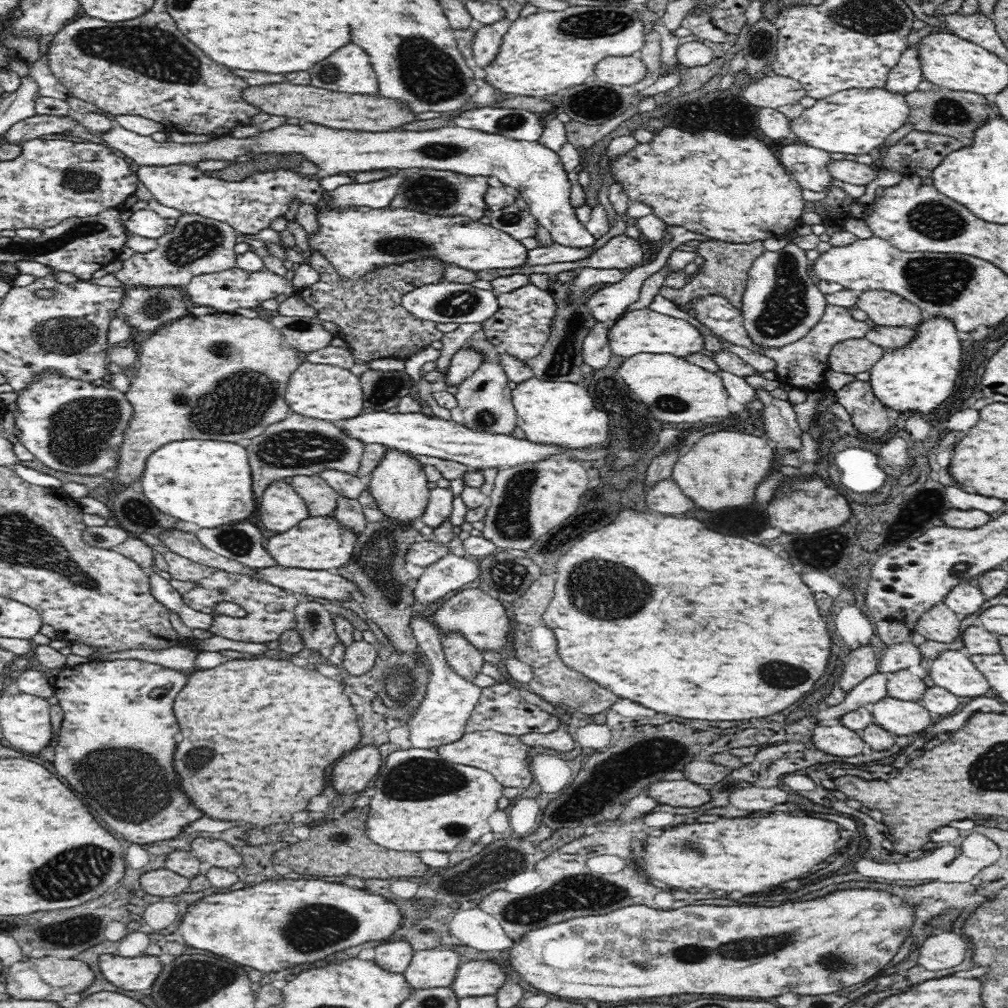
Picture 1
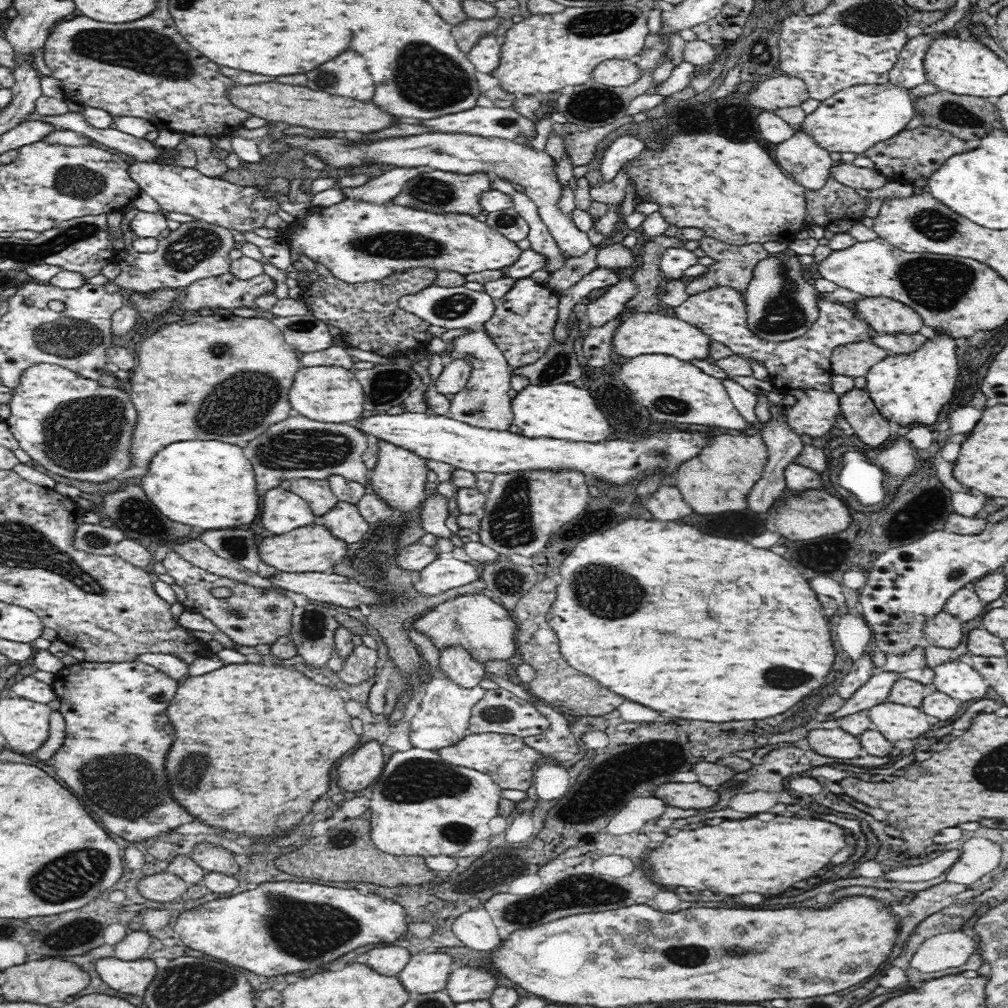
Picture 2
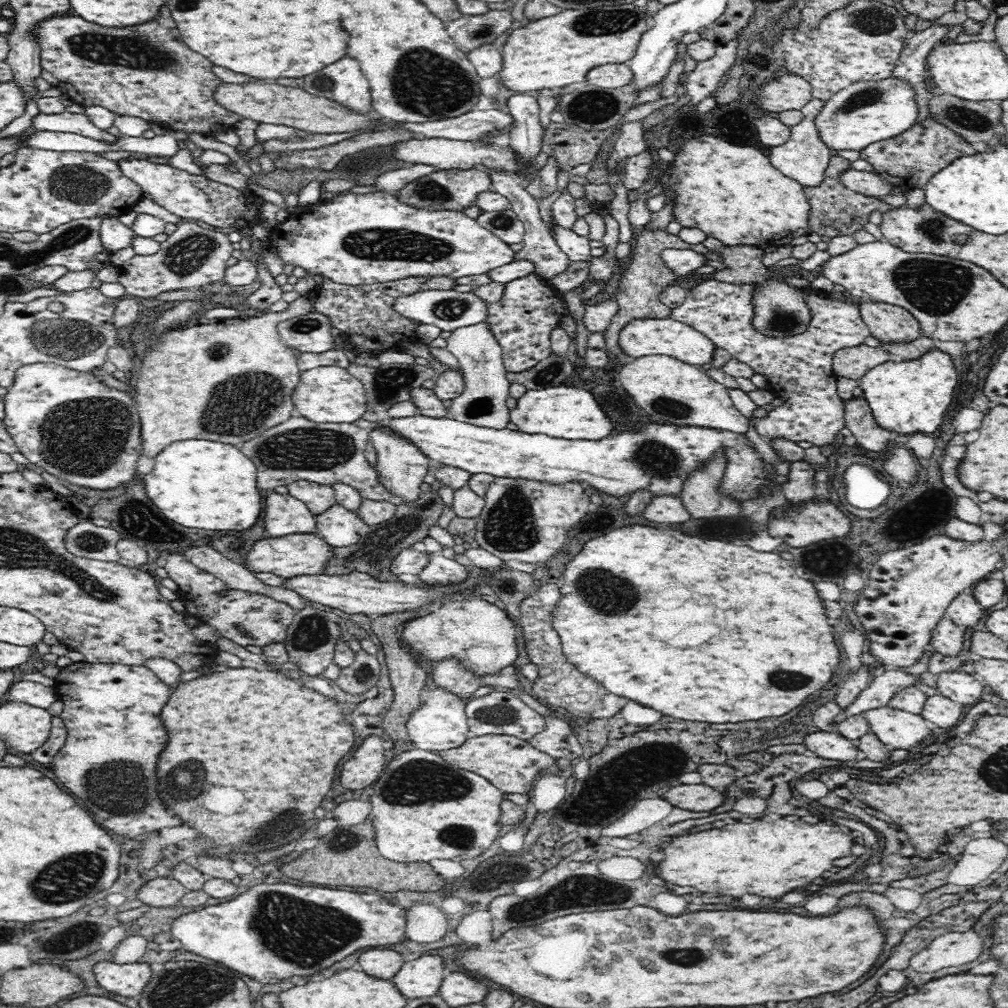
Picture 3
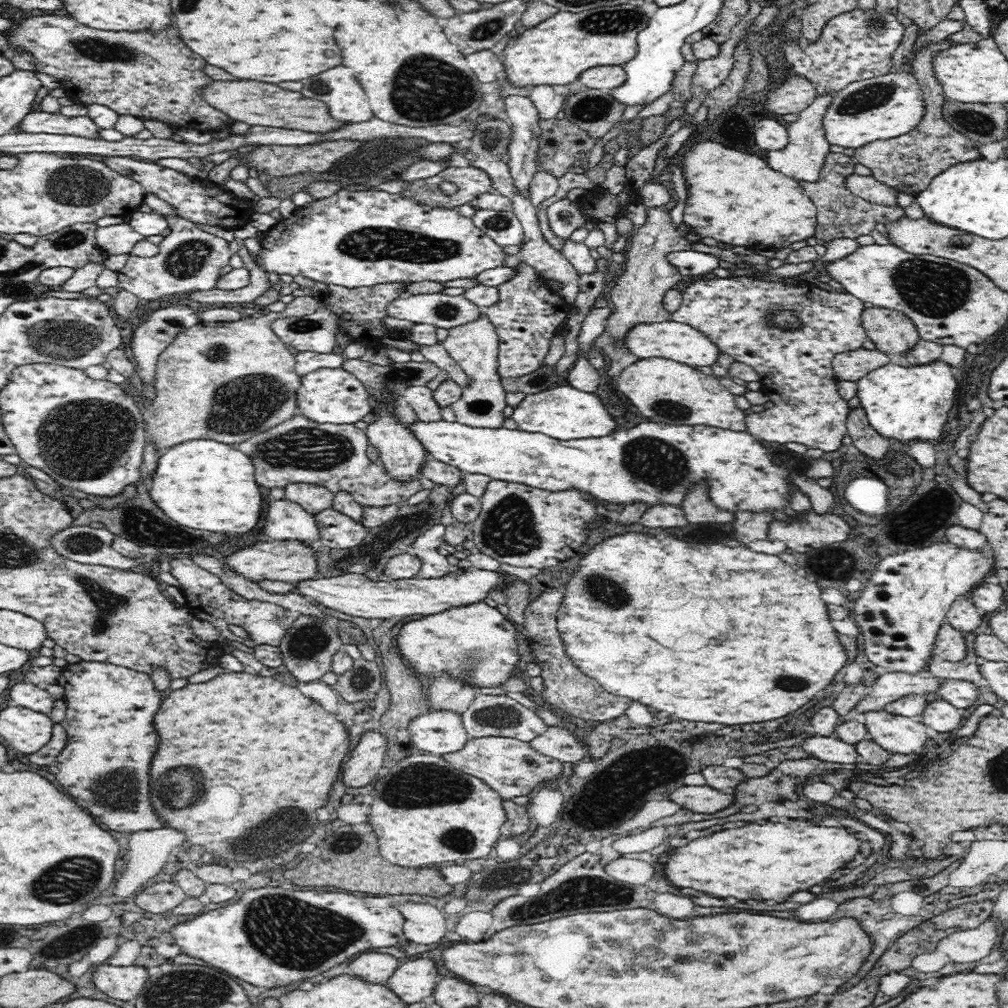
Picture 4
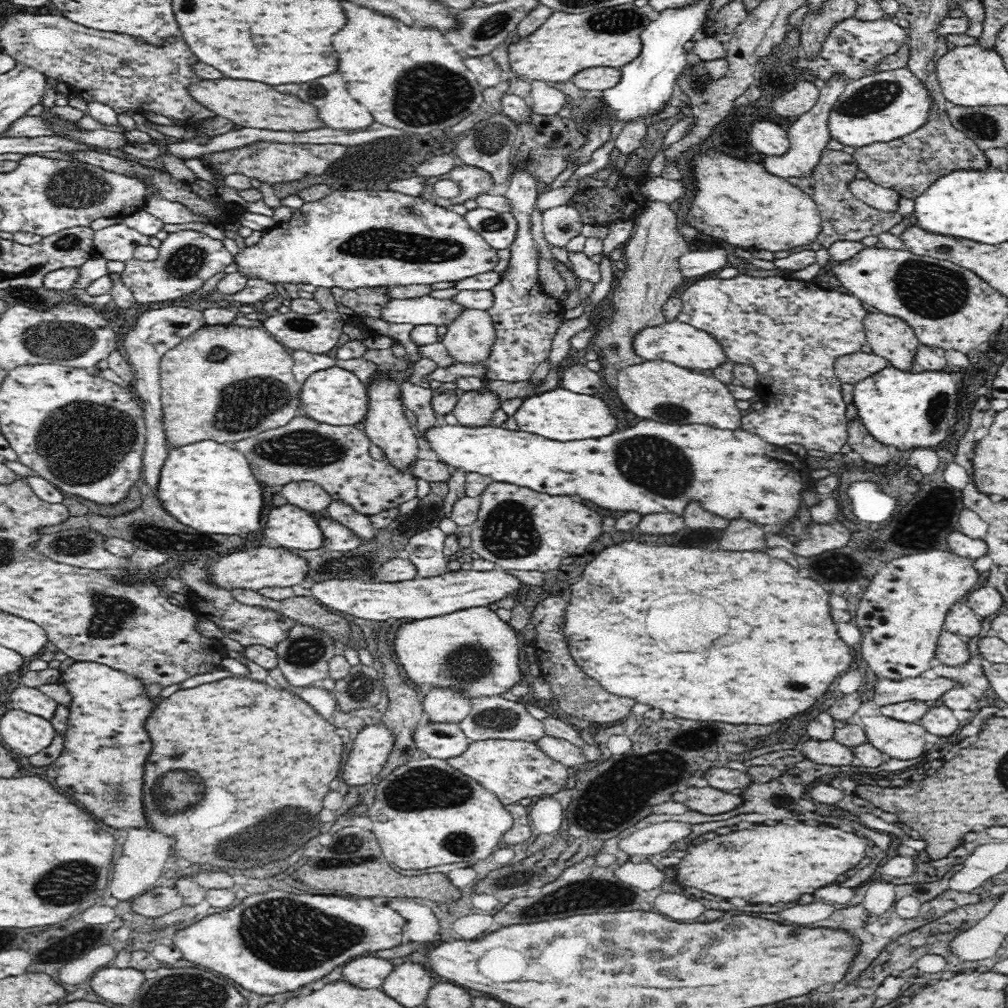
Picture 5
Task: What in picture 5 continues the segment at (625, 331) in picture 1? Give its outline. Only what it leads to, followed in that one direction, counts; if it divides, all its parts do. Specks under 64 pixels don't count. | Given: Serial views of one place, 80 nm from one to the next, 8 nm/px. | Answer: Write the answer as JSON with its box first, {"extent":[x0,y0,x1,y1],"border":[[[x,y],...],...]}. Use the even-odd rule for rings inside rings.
{"extent":[631,321,728,370],"border":[[[666,321],[660,326],[643,327],[631,340],[634,352],[646,361],[665,359],[666,362],[677,363],[678,366],[689,367],[690,370],[714,370],[728,362],[722,345],[714,340],[706,331],[698,330],[691,324],[675,321]]]}

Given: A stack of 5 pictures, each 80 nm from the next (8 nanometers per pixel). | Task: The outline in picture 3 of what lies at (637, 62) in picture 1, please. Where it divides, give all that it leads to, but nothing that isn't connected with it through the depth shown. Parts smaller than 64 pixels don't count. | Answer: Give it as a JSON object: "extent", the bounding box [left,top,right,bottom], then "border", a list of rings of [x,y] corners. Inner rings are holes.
{"extent":[587,63,633,90],"border":[[[606,63],[589,70],[587,84],[593,84],[600,90],[608,88],[627,88],[633,80],[633,69],[627,63]]]}

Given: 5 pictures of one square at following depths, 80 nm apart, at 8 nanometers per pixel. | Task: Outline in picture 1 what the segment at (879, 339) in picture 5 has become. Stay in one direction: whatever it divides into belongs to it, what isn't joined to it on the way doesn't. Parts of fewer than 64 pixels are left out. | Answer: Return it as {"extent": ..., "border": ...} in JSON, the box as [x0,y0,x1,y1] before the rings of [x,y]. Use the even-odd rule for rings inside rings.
{"extent":[854,290,922,329],"border":[[[874,290],[863,291],[854,308],[867,312],[869,319],[882,326],[906,326],[911,329],[922,322],[922,309],[909,299],[902,298],[896,291]]]}

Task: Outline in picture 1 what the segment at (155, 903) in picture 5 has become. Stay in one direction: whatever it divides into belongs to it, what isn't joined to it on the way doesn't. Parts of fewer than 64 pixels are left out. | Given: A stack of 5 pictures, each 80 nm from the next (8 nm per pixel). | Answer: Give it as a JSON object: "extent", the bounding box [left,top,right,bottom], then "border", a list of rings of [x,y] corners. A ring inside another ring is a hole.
{"extent":[140,868,190,896],"border":[[[167,868],[152,870],[140,877],[141,890],[152,896],[176,896],[189,891],[190,879]]]}

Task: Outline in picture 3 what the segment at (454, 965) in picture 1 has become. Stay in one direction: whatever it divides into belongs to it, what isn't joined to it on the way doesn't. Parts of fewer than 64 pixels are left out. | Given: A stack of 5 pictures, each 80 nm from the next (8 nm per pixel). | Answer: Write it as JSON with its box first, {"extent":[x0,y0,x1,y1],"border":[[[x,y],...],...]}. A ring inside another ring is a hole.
{"extent":[393,955,444,998],"border":[[[422,955],[416,960],[405,962],[393,976],[398,991],[410,998],[430,997],[439,994],[444,960],[440,956]]]}

